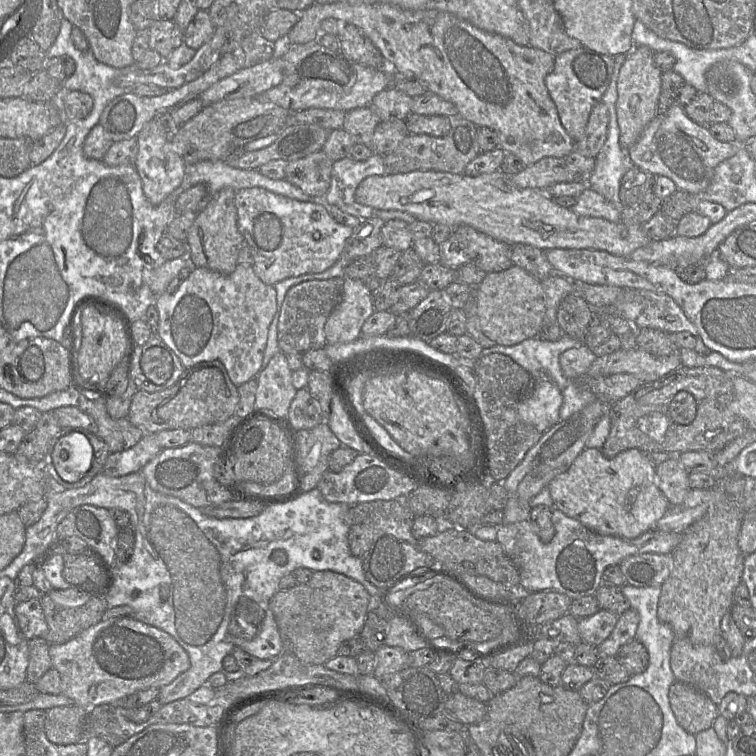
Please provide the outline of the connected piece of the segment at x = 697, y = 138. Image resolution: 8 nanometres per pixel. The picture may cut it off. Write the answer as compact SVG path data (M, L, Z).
M672 105L665 114L657 115L643 130L637 142L629 149L632 164L642 168L655 176L670 178L678 189L693 195L702 195L709 186L715 167L722 161L732 157L739 149L735 142L720 142L715 139L708 127L692 121L680 105Z

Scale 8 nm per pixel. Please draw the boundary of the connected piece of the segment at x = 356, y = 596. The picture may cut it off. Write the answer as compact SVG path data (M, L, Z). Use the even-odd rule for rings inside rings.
M315 571L305 584L278 591L270 599L268 606L284 638L285 650L293 652L305 664L325 664L337 656L340 645L350 638L359 636L367 613L372 605L372 597L367 589L356 580L334 571Z

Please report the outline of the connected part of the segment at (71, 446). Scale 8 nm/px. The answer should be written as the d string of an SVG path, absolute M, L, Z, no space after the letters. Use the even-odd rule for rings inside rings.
M62 430L51 453L58 474L67 482L82 479L93 464L93 448L78 430Z

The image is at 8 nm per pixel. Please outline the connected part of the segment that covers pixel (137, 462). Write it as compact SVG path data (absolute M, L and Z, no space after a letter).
M144 433L140 441L131 448L110 453L102 473L111 477L120 477L141 471L149 461L162 451L155 439L155 434Z

